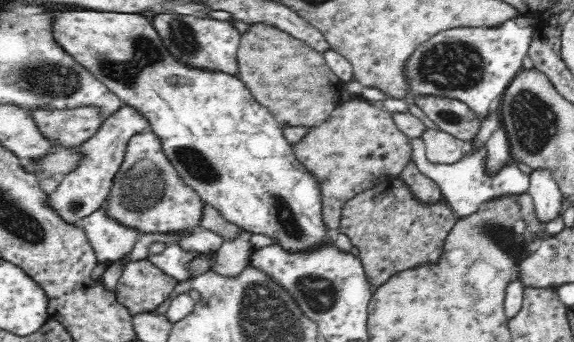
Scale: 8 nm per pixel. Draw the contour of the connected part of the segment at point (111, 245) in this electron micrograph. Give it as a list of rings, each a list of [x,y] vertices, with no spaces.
[[[102,207],[82,217],[80,227],[88,235],[88,241],[94,247],[98,261],[104,265],[116,263],[120,257],[128,255],[138,237],[142,235],[140,231],[118,225],[118,221],[108,217]]]

